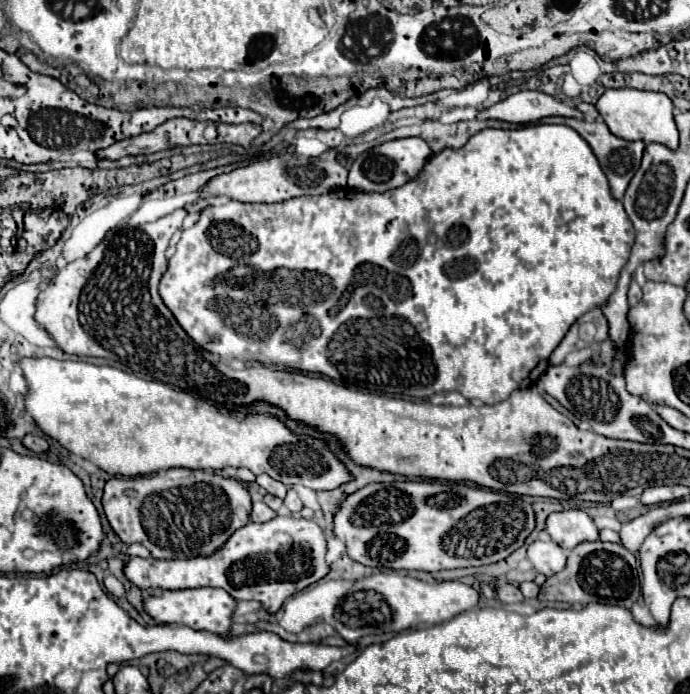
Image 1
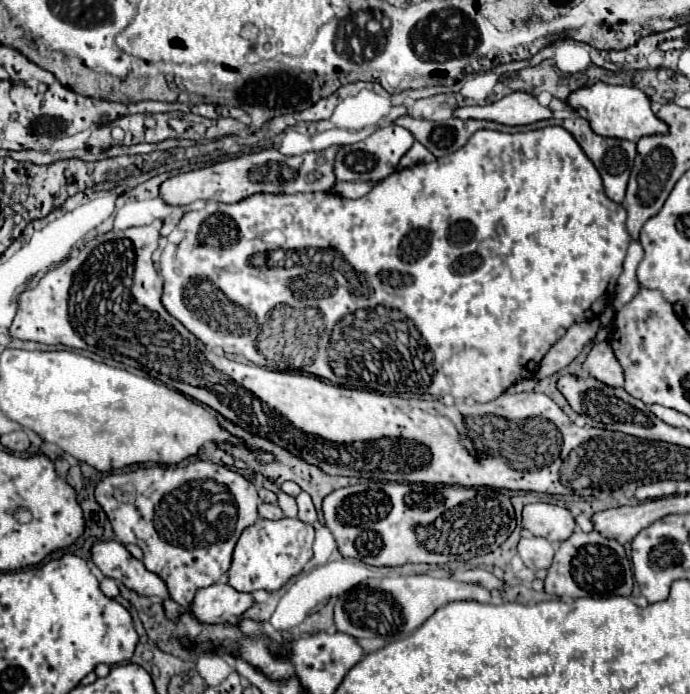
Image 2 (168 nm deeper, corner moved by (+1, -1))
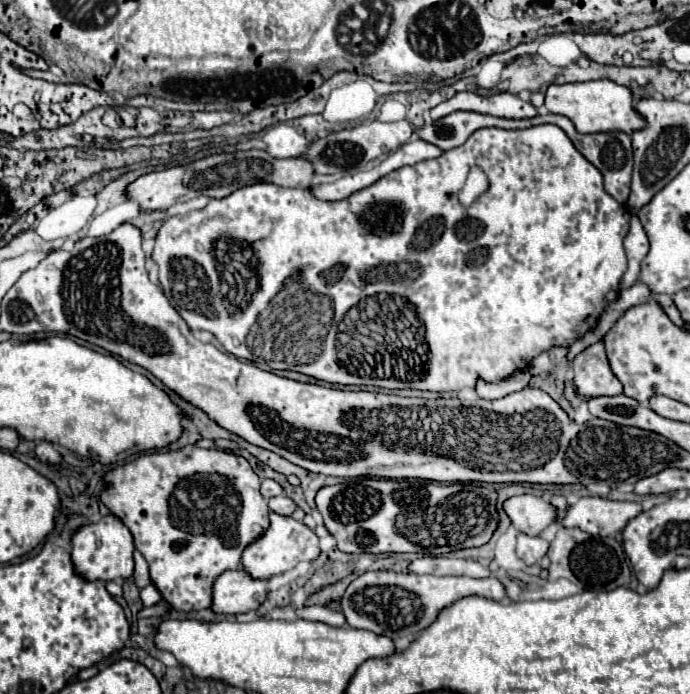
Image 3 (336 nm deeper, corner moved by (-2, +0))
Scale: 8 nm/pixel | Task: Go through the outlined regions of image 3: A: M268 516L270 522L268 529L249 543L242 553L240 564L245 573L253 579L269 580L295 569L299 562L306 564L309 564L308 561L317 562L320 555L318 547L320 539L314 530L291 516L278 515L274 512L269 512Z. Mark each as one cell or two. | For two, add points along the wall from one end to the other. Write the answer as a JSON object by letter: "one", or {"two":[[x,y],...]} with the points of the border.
{"A":"one"}

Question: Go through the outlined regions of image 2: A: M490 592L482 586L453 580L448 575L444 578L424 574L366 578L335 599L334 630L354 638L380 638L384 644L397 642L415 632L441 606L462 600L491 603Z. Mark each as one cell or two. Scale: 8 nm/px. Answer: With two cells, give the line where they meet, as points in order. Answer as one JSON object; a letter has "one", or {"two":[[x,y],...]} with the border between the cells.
{"A":"one"}

